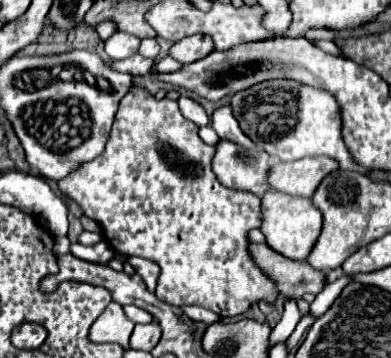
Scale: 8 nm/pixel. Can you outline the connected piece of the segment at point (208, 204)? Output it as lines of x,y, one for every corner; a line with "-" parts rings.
133,86
119,104
103,156
63,178
59,190
81,208
83,216
101,224
103,236
109,240
111,248
125,256
153,260
161,266
155,290
159,300
173,306
195,304
209,308
223,318
231,318
247,312
251,304
273,304
279,298
279,288
263,274
263,270
259,270
259,266
255,266
249,254
247,234
263,222
261,198
225,188
211,170
213,154
215,146
209,146
199,138
199,128
183,118
177,100
157,100
145,88

